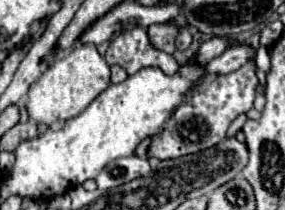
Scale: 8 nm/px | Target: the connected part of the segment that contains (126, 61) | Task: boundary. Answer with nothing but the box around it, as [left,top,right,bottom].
[104,27,180,75]

